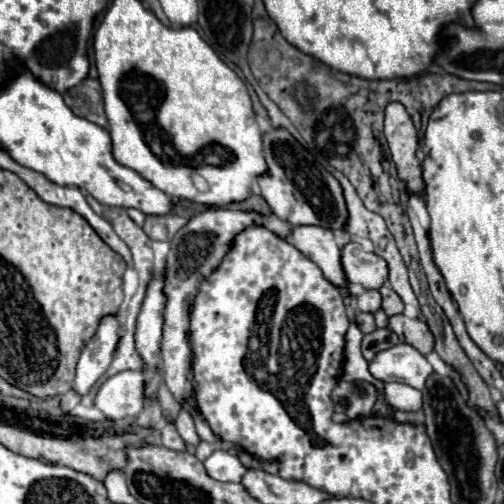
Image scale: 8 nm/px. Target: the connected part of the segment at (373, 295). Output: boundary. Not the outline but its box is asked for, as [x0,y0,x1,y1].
[356,290,380,312]

